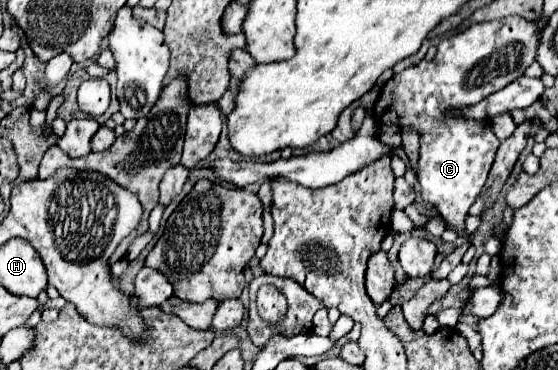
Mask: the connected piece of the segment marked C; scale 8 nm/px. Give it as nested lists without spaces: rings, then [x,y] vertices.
[[[513,16],[471,24],[459,34],[445,38],[431,62],[421,60],[417,66],[395,74],[383,86],[379,102],[375,104],[375,108],[379,108],[377,120],[381,126],[397,126],[419,134],[421,158],[417,180],[421,184],[421,196],[441,212],[447,224],[457,226],[462,238],[471,237],[463,230],[465,216],[487,180],[499,140],[489,120],[453,118],[451,122],[451,112],[475,106],[523,76],[537,56],[537,46],[537,22]]]

